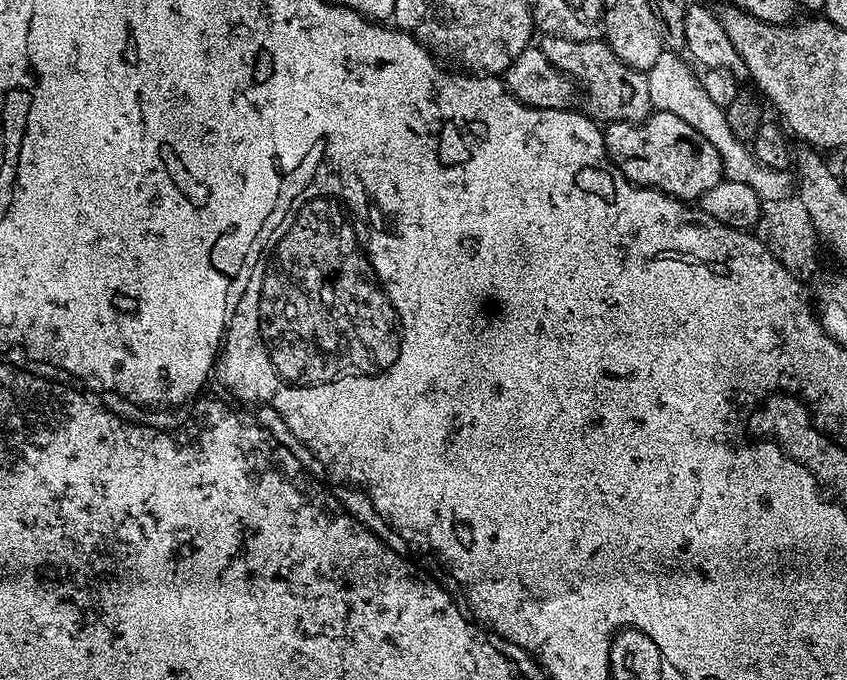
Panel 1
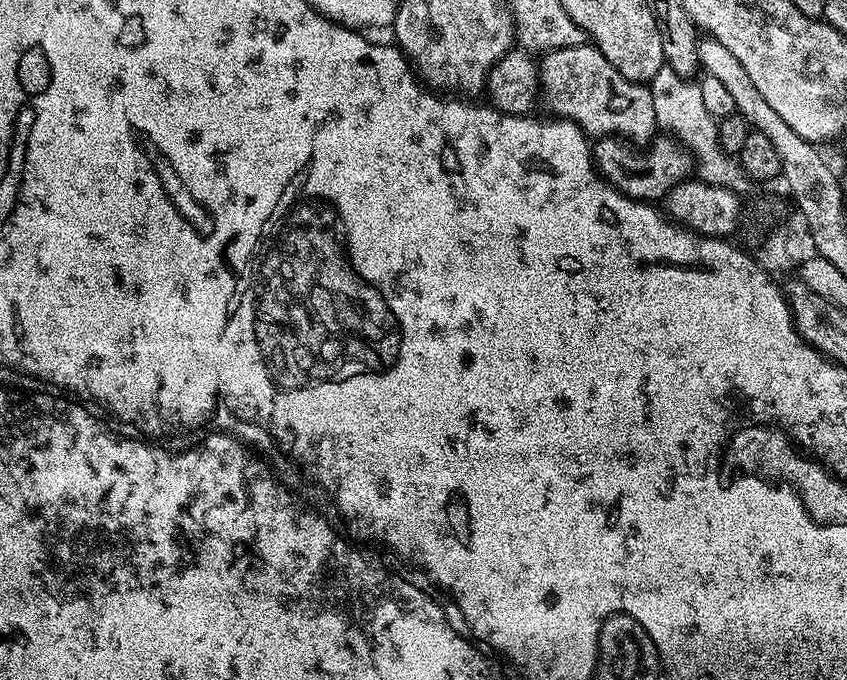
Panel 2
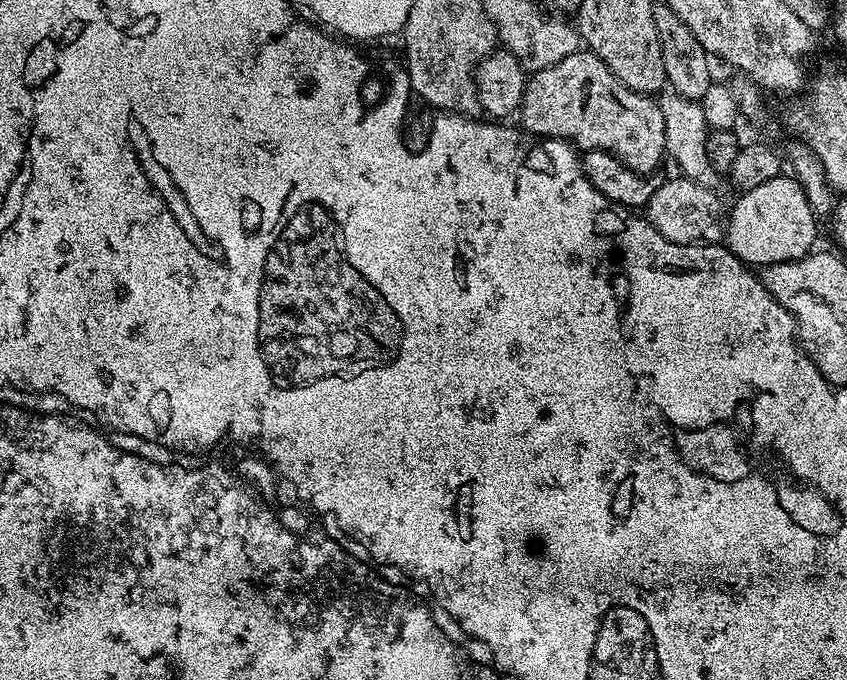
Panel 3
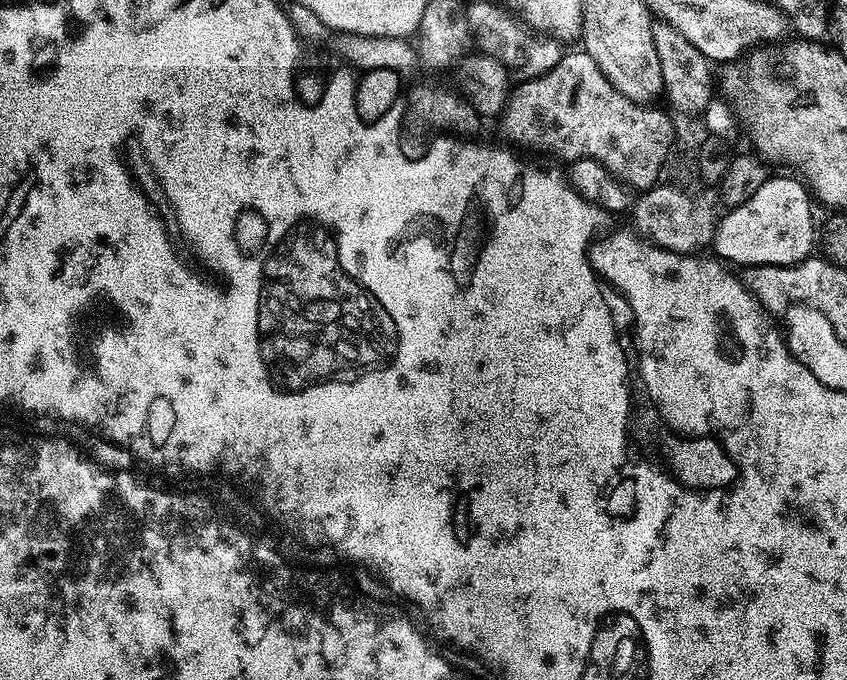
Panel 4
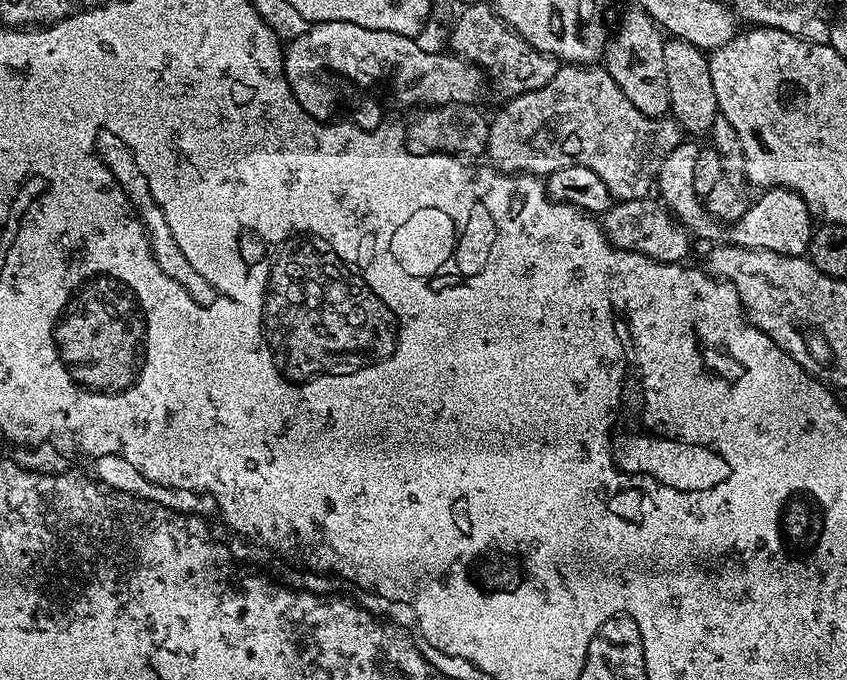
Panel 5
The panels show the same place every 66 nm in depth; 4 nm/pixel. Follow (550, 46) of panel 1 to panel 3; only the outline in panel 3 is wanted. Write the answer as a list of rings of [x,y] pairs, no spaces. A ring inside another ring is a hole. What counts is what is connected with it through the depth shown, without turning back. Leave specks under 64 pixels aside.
[[[591,50],[575,52],[562,58],[562,62],[554,62],[554,66],[546,66],[531,73],[520,99],[519,116],[519,127],[533,137],[566,140],[580,150],[606,150],[618,157],[627,168],[641,174],[652,174],[648,172],[654,171],[660,159],[666,156],[666,121],[662,116],[659,99],[636,93],[624,85],[607,68],[606,62]]]

